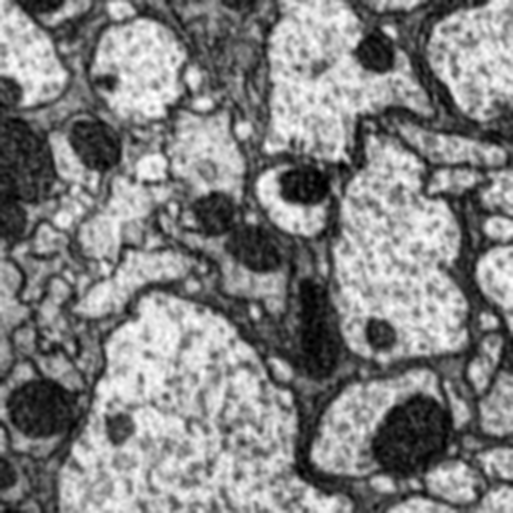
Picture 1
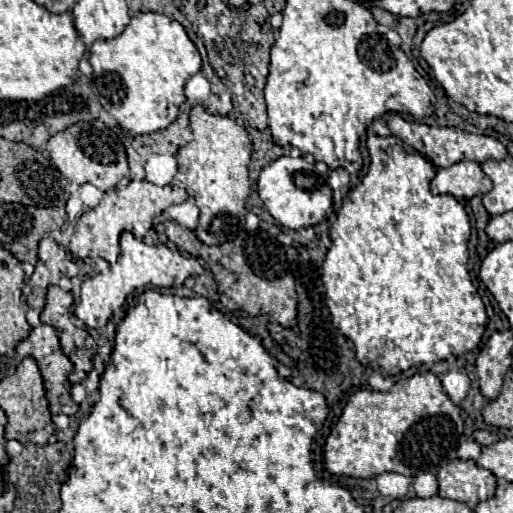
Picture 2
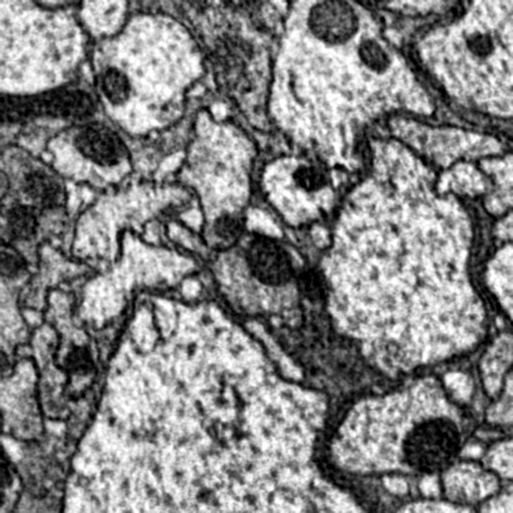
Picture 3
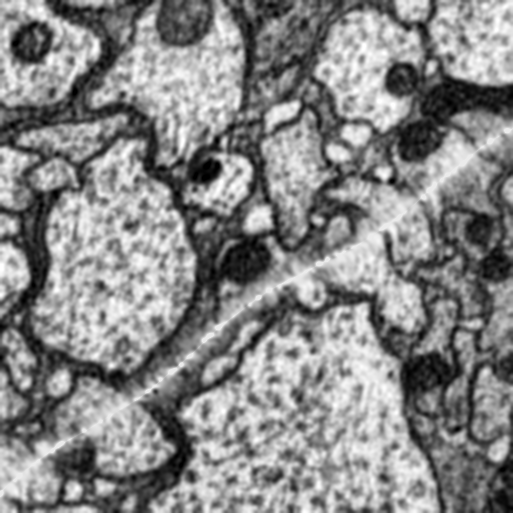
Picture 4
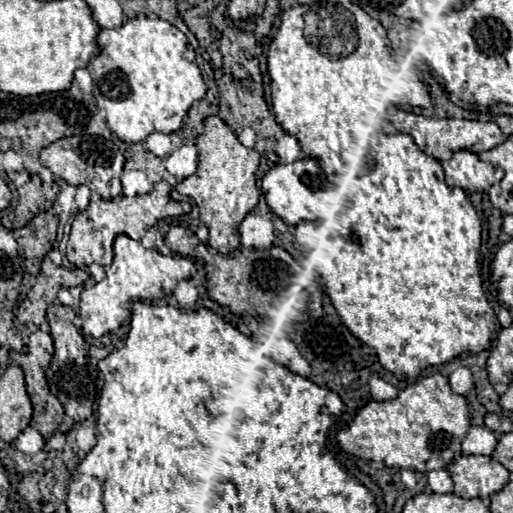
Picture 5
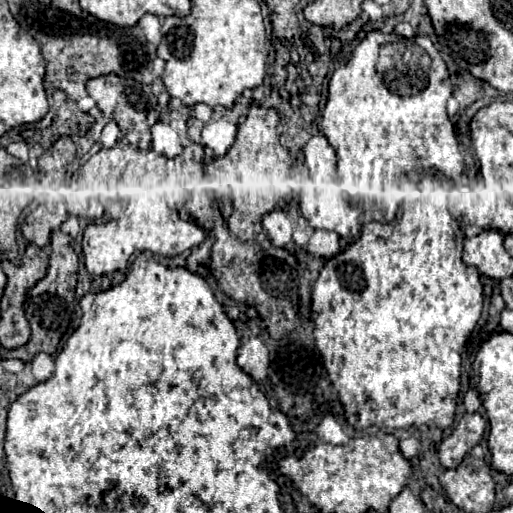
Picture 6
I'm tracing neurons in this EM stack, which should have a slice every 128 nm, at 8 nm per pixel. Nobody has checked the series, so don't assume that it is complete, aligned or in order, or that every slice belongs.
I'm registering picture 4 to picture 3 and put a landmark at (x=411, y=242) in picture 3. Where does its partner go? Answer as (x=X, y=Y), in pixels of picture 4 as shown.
(x=107, y=238)

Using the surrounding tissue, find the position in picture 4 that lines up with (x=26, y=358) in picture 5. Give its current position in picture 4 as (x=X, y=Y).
(x=477, y=356)

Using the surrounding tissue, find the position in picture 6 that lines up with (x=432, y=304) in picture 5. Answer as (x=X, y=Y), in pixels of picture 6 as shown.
(x=407, y=365)

